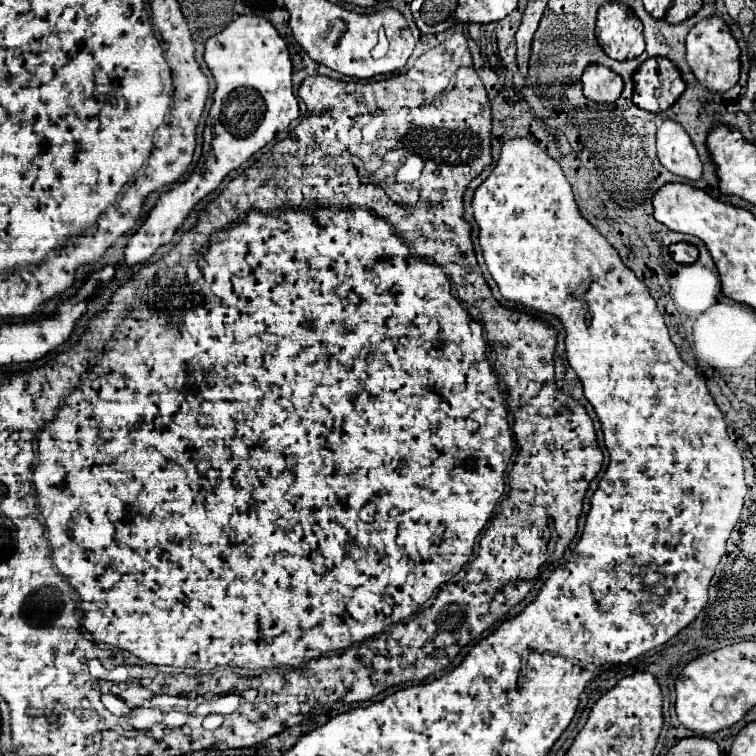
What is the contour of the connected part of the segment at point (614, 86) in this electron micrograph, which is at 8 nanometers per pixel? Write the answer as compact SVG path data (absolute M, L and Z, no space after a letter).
M589 65L583 71L581 83L583 83L583 95L589 101L597 103L615 103L623 91L621 77L603 65Z

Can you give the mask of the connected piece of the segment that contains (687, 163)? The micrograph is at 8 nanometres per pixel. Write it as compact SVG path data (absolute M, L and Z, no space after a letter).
M667 119L657 129L657 155L661 165L673 175L693 181L703 175L703 163L691 137L675 121Z

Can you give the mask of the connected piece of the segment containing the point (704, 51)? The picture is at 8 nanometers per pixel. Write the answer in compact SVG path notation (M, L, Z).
M723 19L699 21L687 35L687 63L695 79L713 93L725 93L739 81L739 45Z

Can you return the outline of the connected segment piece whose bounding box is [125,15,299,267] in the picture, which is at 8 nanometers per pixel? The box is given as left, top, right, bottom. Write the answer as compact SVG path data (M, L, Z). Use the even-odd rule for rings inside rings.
M239 17L221 33L213 35L205 45L205 63L217 81L217 89L203 131L203 169L193 171L183 185L177 185L159 197L145 223L133 233L125 247L127 267L145 263L145 259L151 259L159 247L169 245L199 201L217 189L233 169L241 167L253 153L273 141L275 133L285 131L291 121L299 117L287 43L265 17Z

